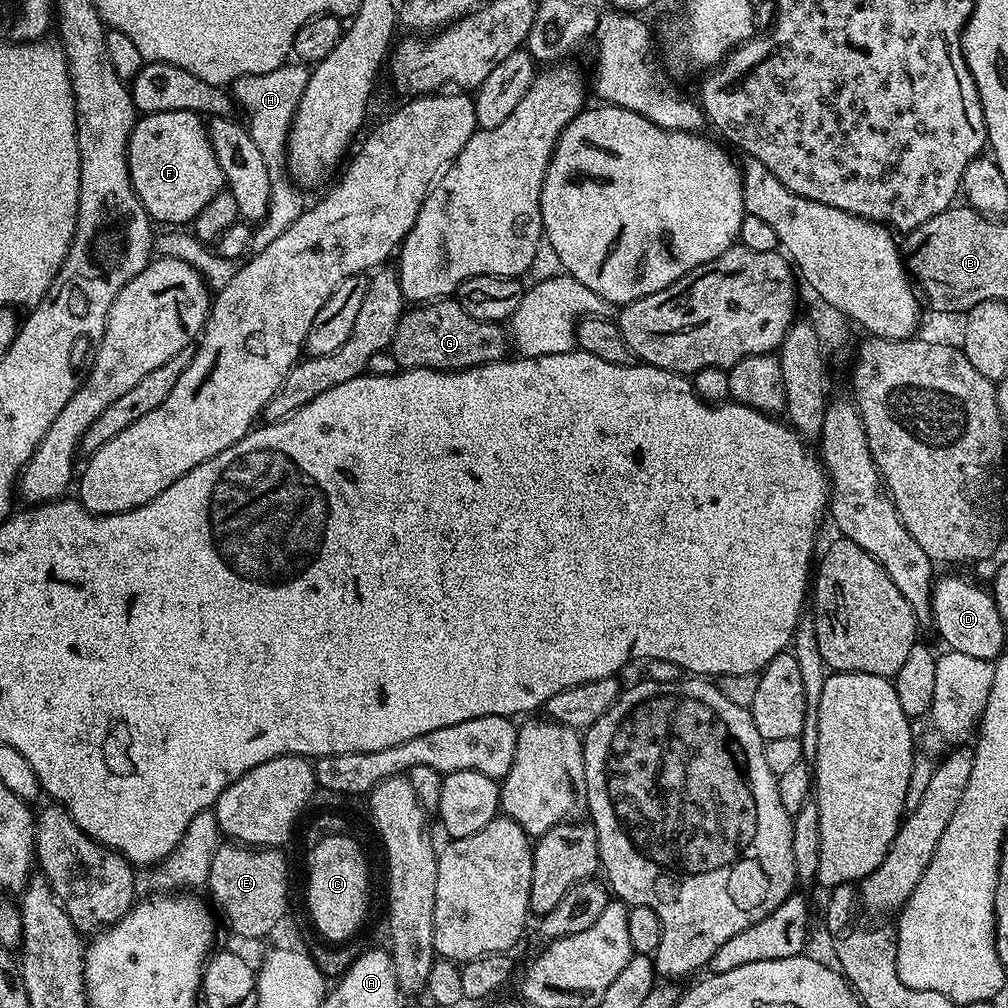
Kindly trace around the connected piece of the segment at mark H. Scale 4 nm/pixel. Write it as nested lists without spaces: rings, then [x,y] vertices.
[[[289,62],[278,70],[270,70],[266,74],[254,74],[238,78],[231,85],[230,92],[235,103],[244,111],[243,119],[250,138],[258,146],[266,169],[269,171],[270,205],[260,225],[253,231],[247,253],[256,255],[266,250],[272,242],[284,234],[301,217],[306,207],[303,191],[288,175],[288,131],[292,125],[294,114],[298,110],[298,102],[302,102],[302,92],[306,90],[309,69],[299,62]]]

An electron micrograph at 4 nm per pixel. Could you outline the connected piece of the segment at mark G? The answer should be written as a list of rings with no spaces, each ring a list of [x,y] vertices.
[[[445,298],[421,303],[405,311],[392,339],[392,357],[405,368],[439,368],[459,370],[477,368],[505,359],[510,340],[499,323],[470,318],[455,299]]]

